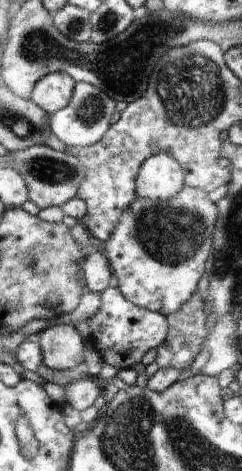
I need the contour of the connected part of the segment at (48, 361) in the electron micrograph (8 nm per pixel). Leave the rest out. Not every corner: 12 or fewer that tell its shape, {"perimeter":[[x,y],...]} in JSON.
{"perimeter":[[73,324],[41,333],[44,363],[69,371],[85,363],[89,339]]}

